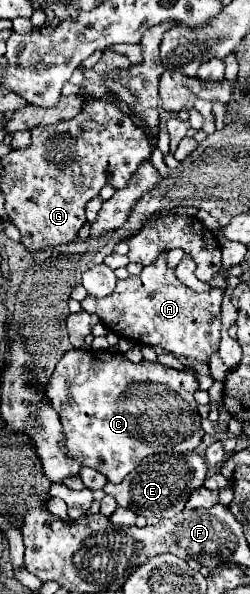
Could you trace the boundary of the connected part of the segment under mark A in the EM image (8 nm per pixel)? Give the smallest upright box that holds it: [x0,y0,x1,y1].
[82,251,224,363]

